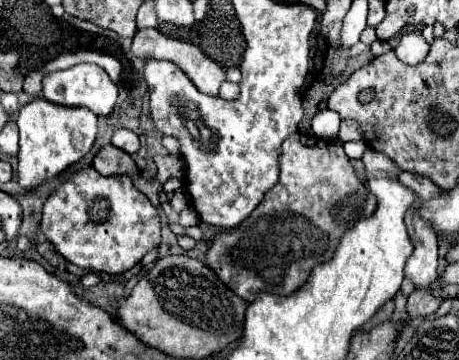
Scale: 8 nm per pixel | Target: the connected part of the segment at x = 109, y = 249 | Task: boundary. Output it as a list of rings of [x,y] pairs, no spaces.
[[[93,167],[71,175],[69,181],[45,201],[41,217],[43,235],[69,263],[101,273],[125,273],[145,253],[159,247],[161,223],[151,201],[133,185],[129,175],[103,177]]]

